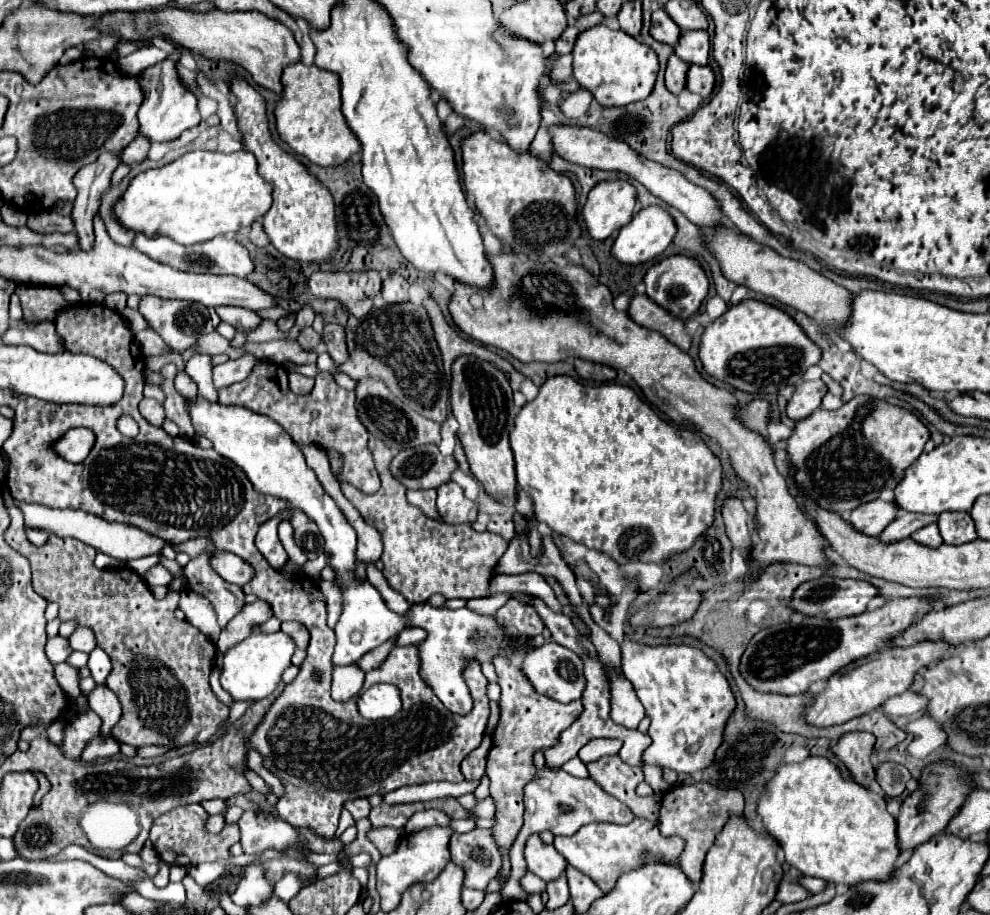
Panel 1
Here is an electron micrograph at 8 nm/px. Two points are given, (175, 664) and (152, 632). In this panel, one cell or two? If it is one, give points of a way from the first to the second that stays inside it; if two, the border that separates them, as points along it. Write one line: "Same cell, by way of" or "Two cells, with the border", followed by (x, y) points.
Same cell, by way of (162, 651)

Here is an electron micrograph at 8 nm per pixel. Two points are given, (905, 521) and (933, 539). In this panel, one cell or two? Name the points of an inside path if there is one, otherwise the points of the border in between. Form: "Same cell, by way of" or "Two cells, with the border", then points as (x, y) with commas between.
Two cells, with the border (912, 537), (912, 534), (920, 530), (920, 528), (924, 528), (924, 526), (928, 526), (928, 524), (931, 524), (932, 522), (937, 522)

